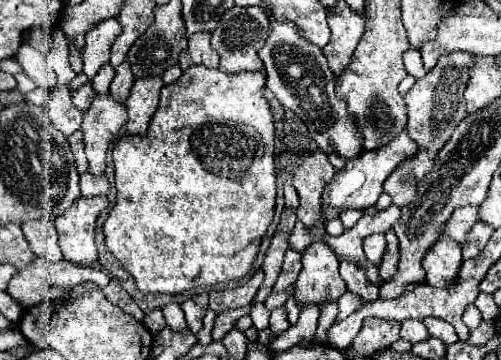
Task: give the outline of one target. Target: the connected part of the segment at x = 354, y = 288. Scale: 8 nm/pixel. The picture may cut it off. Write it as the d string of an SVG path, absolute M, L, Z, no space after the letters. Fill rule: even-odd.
M349 259L340 260L339 273L347 285L348 291L363 295L365 301L373 301L379 297L379 287L369 283L363 269L357 267L355 261Z

